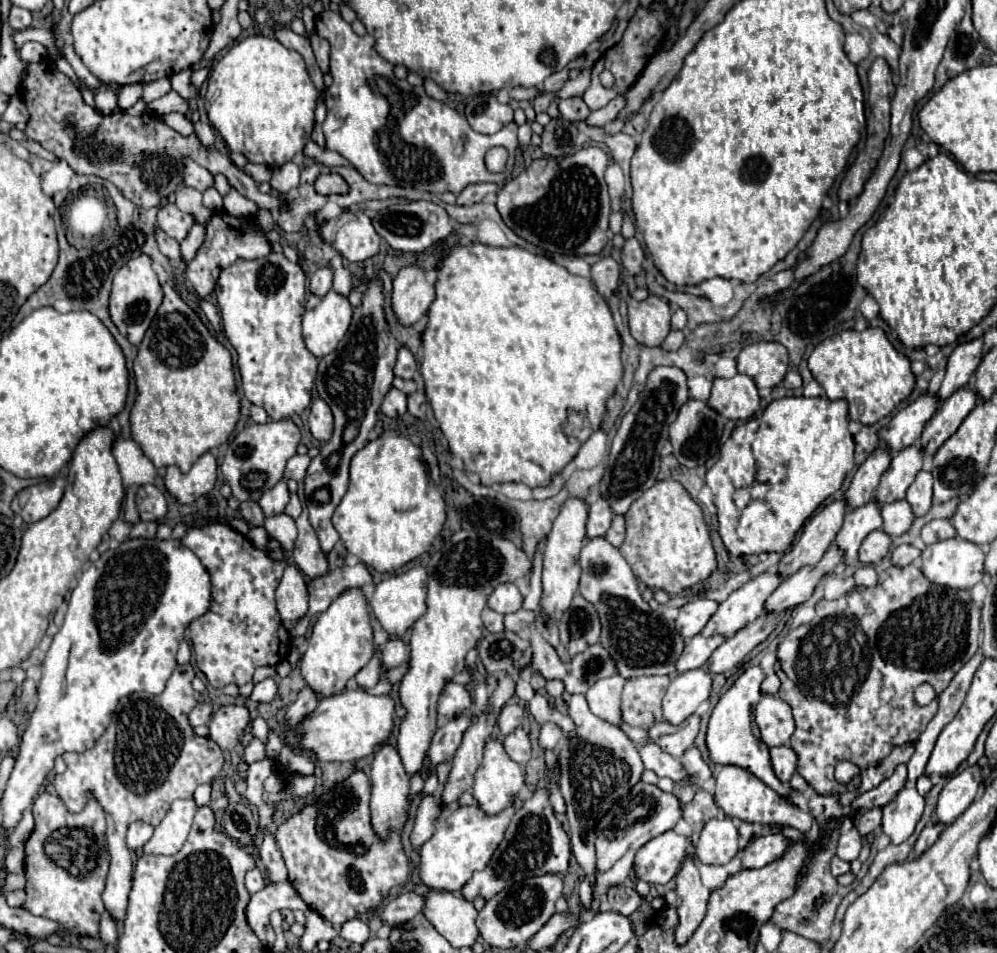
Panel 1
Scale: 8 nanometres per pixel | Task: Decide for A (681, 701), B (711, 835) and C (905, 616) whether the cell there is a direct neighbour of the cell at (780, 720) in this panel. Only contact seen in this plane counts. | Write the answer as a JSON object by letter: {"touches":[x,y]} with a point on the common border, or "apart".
{"A":"apart","B":"apart","C":{"touches":[791,713]}}

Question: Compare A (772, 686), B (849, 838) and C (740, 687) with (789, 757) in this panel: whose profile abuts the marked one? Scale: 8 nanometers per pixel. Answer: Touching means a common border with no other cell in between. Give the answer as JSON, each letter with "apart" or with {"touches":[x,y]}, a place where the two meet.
{"A":"apart","B":"apart","C":{"touches":[774,769]}}

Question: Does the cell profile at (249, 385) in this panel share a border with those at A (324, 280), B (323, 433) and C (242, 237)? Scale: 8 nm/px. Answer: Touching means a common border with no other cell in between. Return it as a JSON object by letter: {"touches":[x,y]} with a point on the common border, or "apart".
{"A":{"touches":[306,284]},"B":{"touches":[309,405]},"C":{"touches":[234,263]}}

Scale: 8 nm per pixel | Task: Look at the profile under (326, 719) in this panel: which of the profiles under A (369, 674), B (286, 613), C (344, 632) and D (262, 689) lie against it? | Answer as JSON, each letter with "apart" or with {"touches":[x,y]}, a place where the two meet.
{"A":{"touches":[359,687]},"B":"apart","C":{"touches":[334,694]},"D":"apart"}

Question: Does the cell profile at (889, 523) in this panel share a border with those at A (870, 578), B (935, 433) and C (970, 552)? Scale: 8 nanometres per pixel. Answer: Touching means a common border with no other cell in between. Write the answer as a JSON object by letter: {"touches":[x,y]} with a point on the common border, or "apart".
{"A":"apart","B":"apart","C":"apart"}

